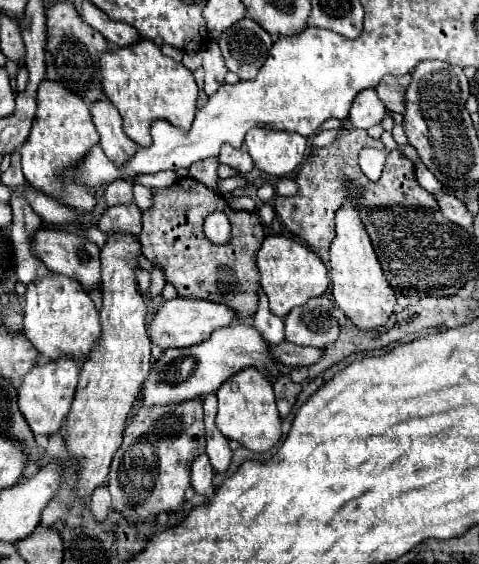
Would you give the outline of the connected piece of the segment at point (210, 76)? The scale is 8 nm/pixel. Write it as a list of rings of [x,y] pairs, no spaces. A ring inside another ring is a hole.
[[[207,42],[207,46],[203,48],[203,68],[205,68],[203,90],[205,90],[207,96],[211,96],[223,84],[225,74],[227,74],[227,68],[225,68],[225,62],[221,58],[217,42]]]

